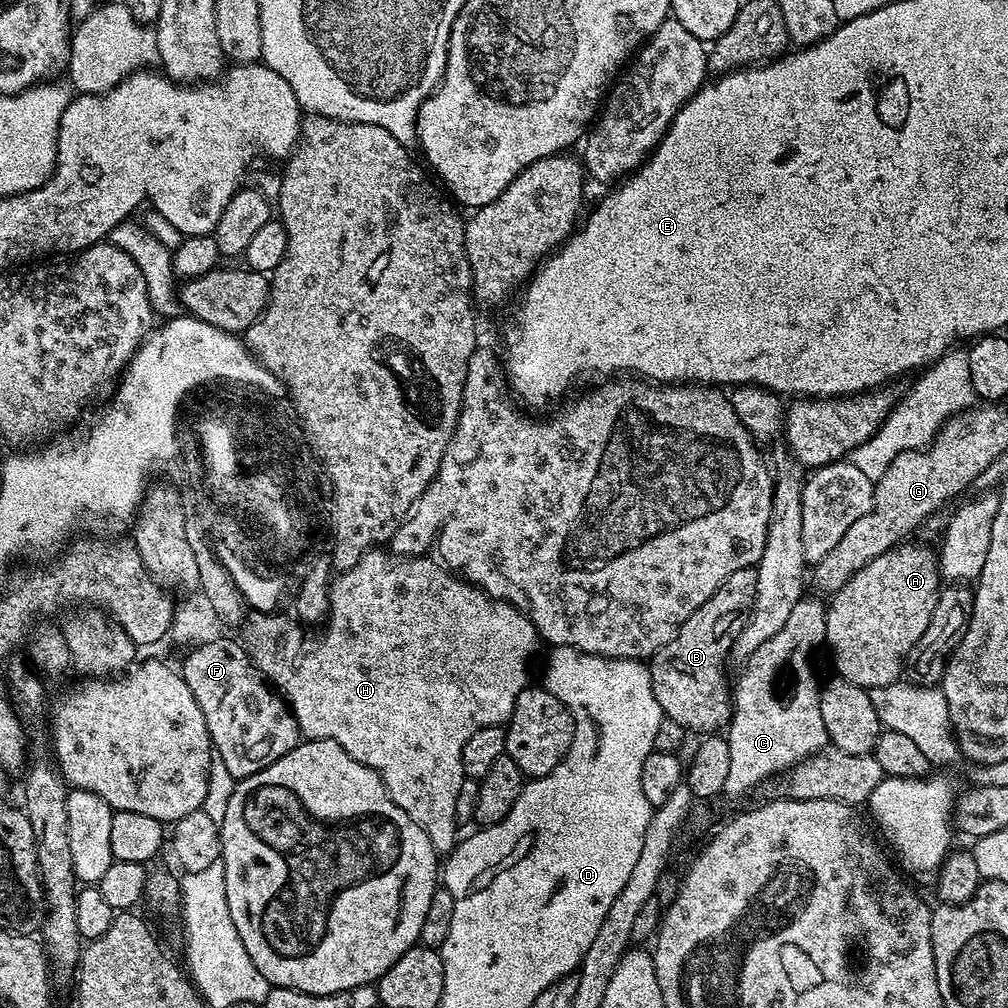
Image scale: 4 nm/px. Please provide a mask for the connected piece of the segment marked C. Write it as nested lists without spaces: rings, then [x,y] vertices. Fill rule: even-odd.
[[[811,595],[794,606],[778,634],[743,661],[744,673],[734,684],[732,719],[726,729],[730,775],[726,777],[725,797],[744,796],[763,780],[771,781],[775,772],[787,773],[808,756],[829,747],[820,705],[822,684],[816,681],[816,664],[812,661],[825,643],[828,610],[823,599]]]

